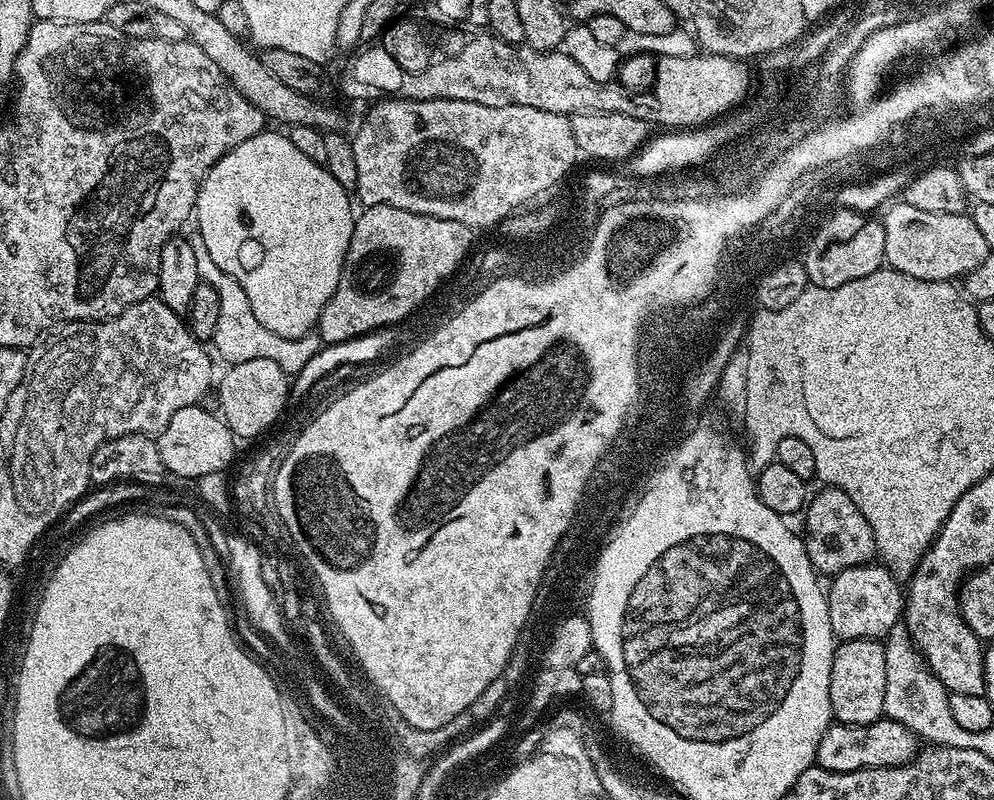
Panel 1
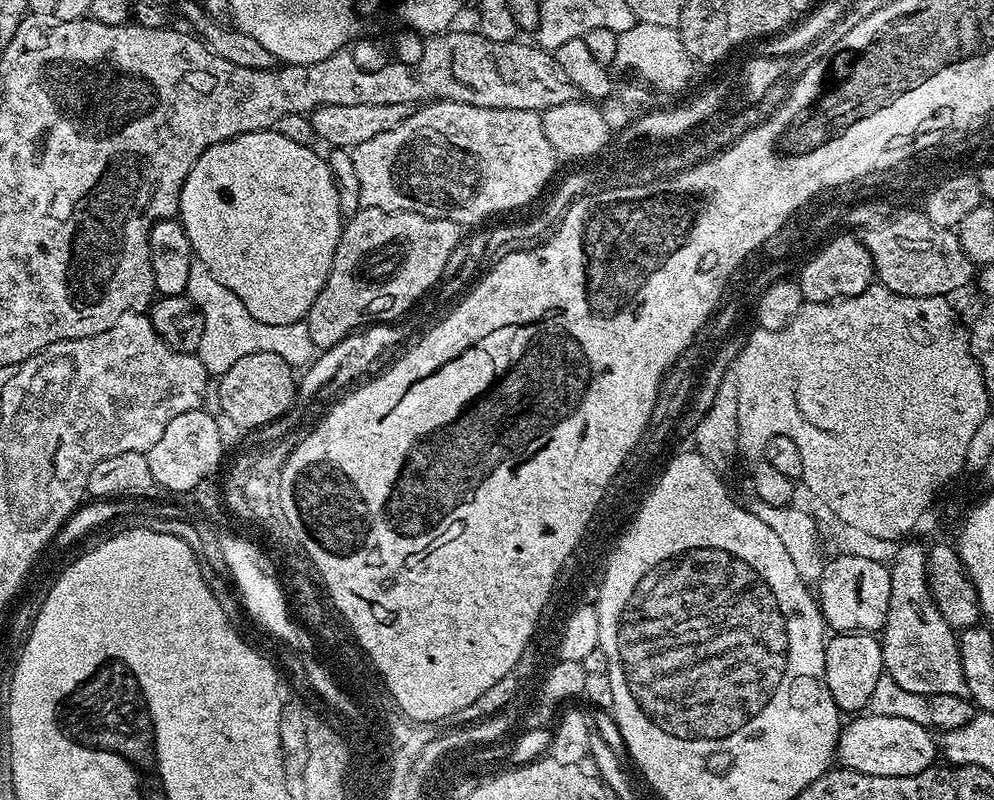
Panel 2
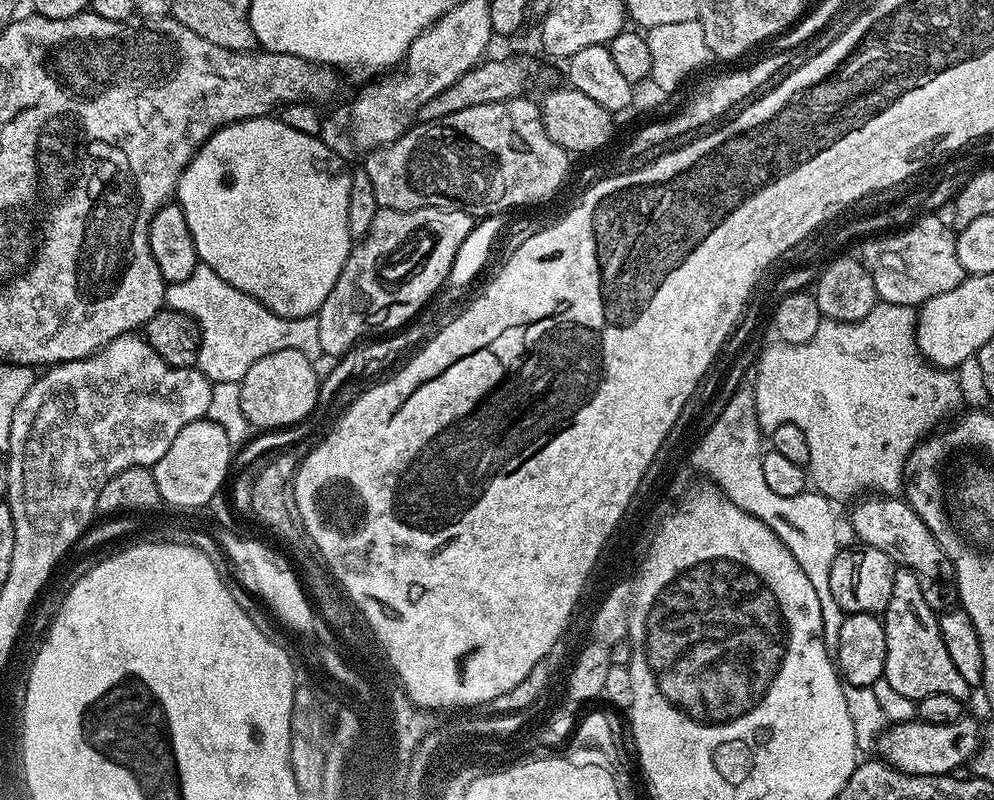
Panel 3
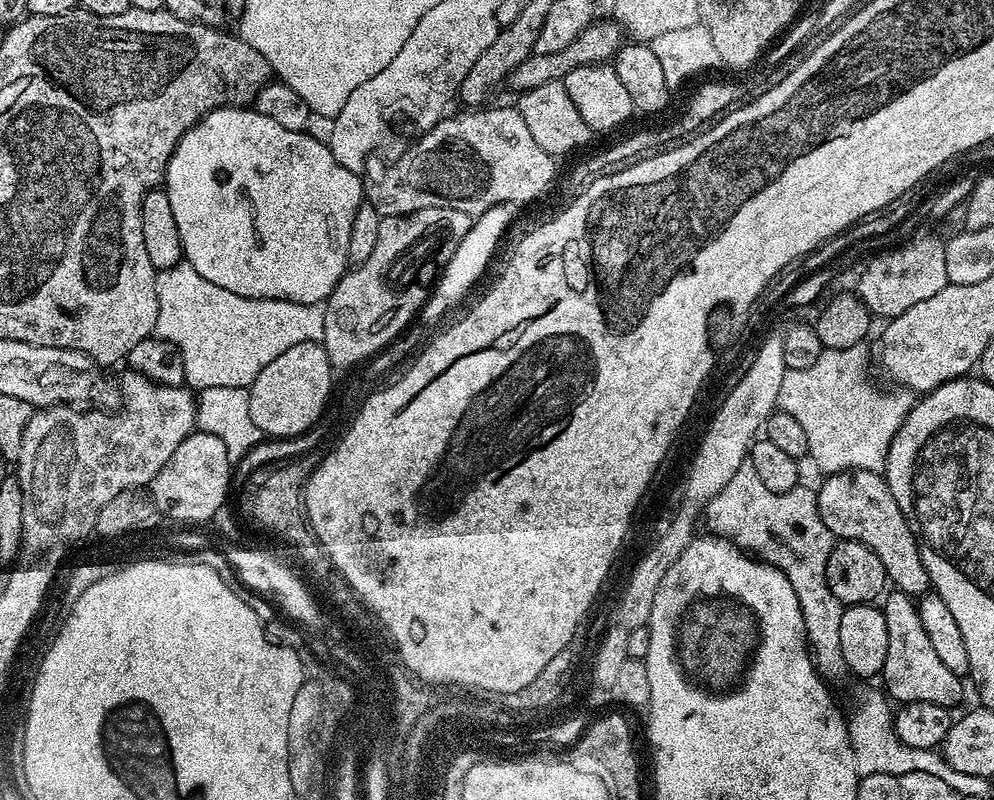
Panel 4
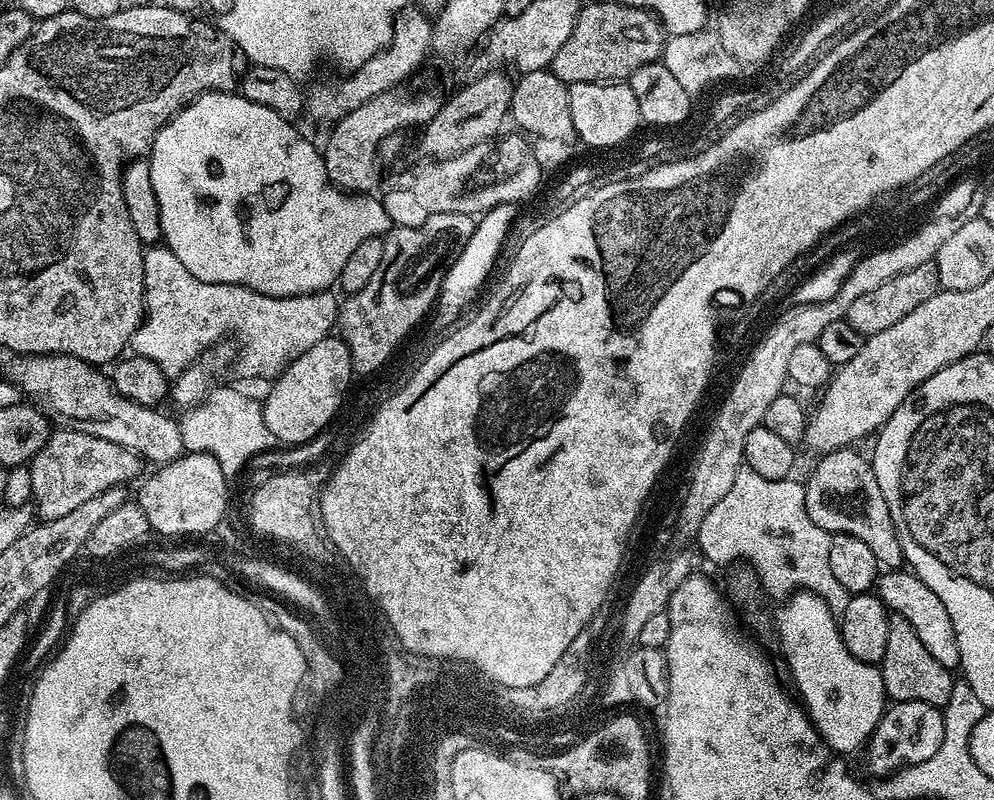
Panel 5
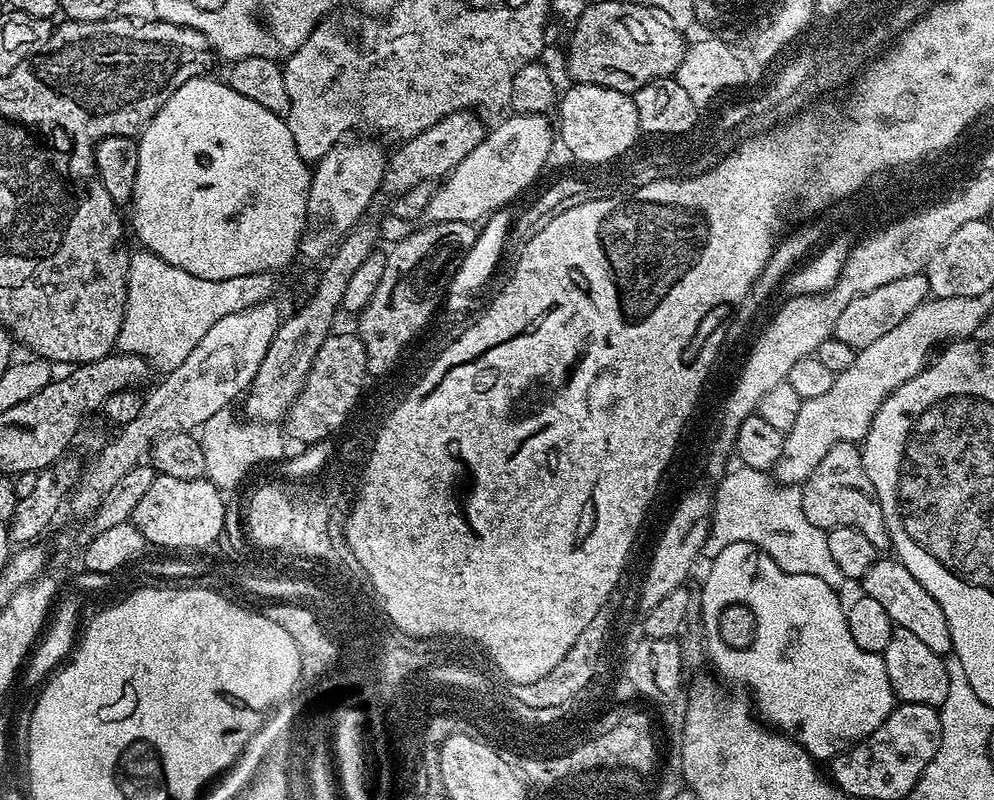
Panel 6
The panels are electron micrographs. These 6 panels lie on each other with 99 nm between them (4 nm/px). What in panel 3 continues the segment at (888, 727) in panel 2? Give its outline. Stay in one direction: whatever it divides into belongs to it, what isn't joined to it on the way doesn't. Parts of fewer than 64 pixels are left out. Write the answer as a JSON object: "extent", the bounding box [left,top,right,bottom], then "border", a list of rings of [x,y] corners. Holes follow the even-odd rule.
{"extent":[879,718,977,776],"border":[[[961,718],[957,724],[893,723],[892,729],[880,740],[879,755],[898,771],[909,772],[911,776],[942,776],[955,773],[956,767],[963,762],[977,739],[976,724],[968,719]]]}

